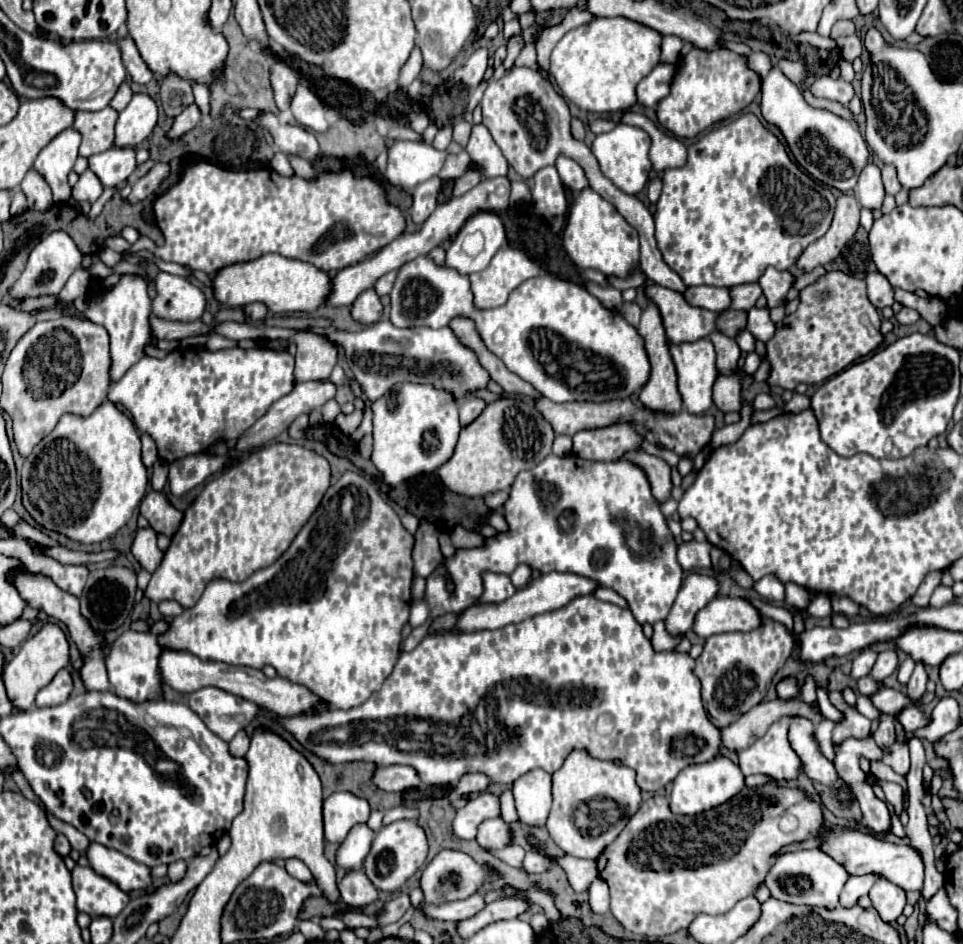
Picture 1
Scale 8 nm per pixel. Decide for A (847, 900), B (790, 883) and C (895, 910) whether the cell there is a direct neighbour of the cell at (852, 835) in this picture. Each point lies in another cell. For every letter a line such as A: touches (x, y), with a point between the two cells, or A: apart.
A: touches (866, 873)
B: touches (835, 859)
C: touches (893, 883)

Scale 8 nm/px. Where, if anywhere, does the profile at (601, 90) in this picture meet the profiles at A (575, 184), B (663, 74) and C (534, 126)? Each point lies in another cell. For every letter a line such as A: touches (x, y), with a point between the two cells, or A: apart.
A: apart
B: touches (641, 79)
C: touches (556, 87)

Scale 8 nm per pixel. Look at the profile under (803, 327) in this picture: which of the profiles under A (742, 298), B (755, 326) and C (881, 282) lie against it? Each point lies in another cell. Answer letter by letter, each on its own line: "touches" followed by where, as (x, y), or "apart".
A: apart
B: touches (773, 335)
C: touches (868, 296)

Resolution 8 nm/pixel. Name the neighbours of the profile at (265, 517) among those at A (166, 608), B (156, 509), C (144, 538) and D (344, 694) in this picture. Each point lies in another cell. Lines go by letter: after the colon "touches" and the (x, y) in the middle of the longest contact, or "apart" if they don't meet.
A: touches (174, 601)
B: touches (179, 525)
C: touches (159, 563)
D: touches (267, 565)

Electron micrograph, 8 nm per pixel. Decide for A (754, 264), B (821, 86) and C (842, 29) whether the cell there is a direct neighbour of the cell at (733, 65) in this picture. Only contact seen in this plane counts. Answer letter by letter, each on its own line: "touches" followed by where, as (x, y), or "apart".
A: touches (709, 129)
B: apart
C: apart

